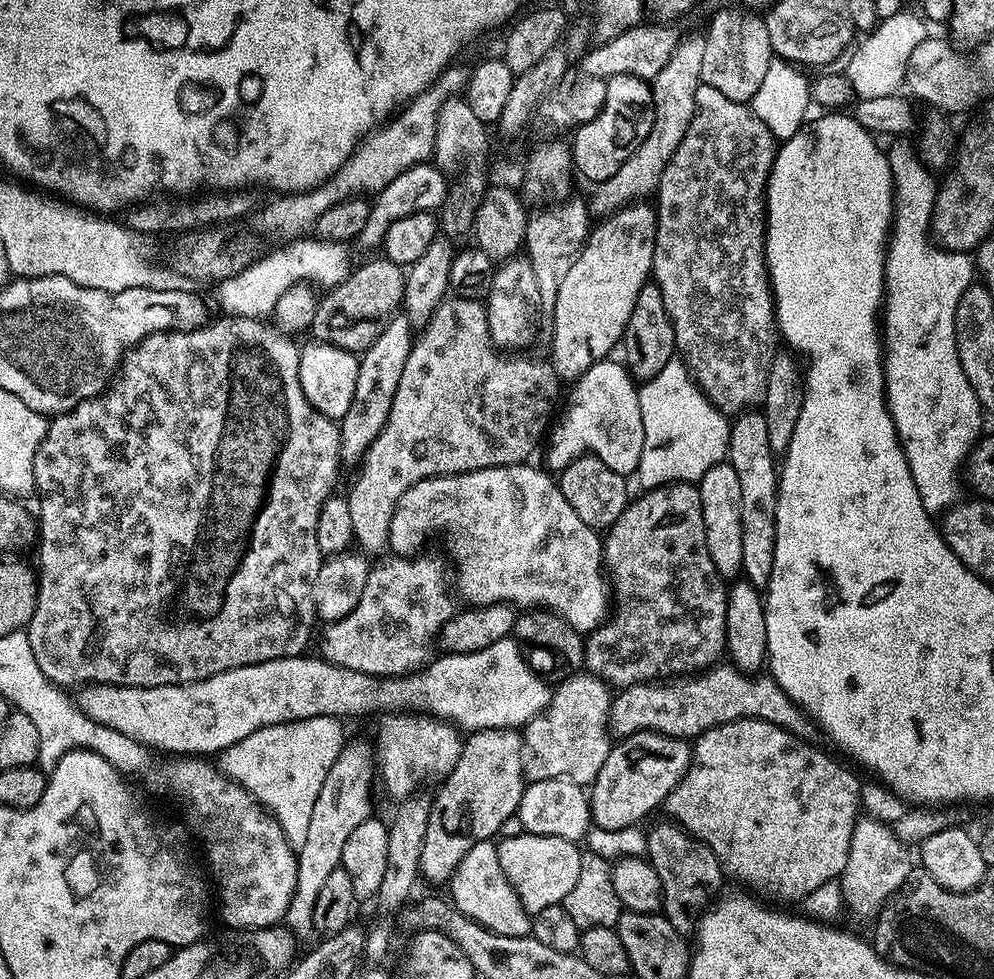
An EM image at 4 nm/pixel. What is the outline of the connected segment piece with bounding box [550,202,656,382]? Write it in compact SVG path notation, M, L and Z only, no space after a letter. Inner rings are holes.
M635 203L633 206L629 206L618 212L615 216L609 217L604 223L601 223L604 224L601 228L596 229L595 227L589 235L587 244L585 244L583 250L580 251L580 256L574 262L574 266L570 268L570 274L566 274L566 278L562 278L562 286L558 290L556 306L551 309L550 312L550 316L552 316L552 321L550 321L550 327L552 329L552 338L550 341L550 347L552 347L552 364L550 363L550 368L561 381L569 380L569 382L575 382L579 380L580 376L586 374L586 372L590 370L592 364L596 363L598 360L605 359L605 357L611 353L608 351L610 351L615 344L617 347L617 345L621 343L624 334L624 327L630 318L630 310L634 310L634 302L638 298L642 286L649 283L652 270L653 240L656 235L656 208L652 206L647 208L644 204L647 203Z

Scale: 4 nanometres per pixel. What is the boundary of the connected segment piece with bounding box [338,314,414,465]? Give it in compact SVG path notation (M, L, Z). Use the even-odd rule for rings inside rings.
M402 314L392 317L392 321L378 334L378 338L359 357L358 386L354 386L354 402L350 402L350 410L339 420L340 457L344 464L359 465L368 455L368 450L388 421L388 415L394 402L394 394L398 390L398 382L402 378L402 370L406 366L406 358L412 352L414 336L410 331L408 320Z

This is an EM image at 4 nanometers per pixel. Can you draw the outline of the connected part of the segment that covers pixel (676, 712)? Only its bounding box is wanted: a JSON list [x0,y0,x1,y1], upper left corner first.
[606,666,806,738]

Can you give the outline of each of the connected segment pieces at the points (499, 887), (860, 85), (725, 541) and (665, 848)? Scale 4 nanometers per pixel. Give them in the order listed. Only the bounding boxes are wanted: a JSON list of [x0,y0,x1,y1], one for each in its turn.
[[449,838,533,937],[844,15,928,99],[699,463,743,582],[647,823,726,909]]

